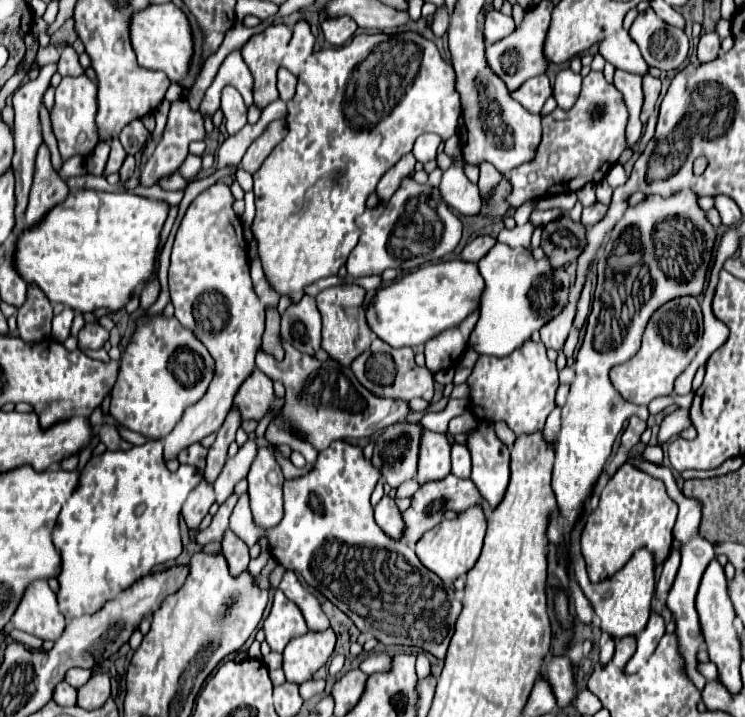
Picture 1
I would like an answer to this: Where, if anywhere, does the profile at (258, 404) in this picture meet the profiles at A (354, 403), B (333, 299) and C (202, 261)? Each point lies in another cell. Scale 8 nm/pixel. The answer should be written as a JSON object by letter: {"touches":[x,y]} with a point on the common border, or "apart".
{"A":{"touches":[264,373]},"B":"apart","C":{"touches":[239,387]}}

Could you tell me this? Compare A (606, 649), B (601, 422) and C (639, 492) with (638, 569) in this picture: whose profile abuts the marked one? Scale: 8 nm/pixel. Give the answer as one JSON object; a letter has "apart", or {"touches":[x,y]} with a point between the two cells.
{"A":{"touches":[609,634]},"B":{"touches":[574,524]},"C":{"touches":[620,568]}}

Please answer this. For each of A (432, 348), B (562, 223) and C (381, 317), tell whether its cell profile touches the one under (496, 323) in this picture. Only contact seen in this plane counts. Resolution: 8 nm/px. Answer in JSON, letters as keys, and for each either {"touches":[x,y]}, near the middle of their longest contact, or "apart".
{"A":{"touches":[473,329]},"B":{"touches":[551,262]},"C":{"touches":[484,285]}}

